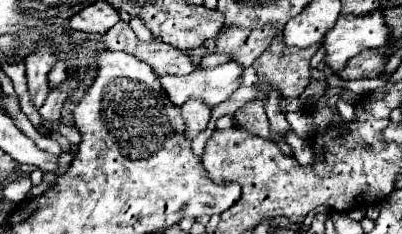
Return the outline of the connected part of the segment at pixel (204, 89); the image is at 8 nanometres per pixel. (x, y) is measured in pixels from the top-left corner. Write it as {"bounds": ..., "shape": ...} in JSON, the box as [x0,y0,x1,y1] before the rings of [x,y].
{"bounds":[162,61,242,107],"shape":[[[228,61],[214,69],[196,69],[184,77],[166,75],[162,77],[162,87],[176,107],[182,107],[190,99],[202,99],[214,107],[240,87],[240,75],[242,69],[234,61]]]}

